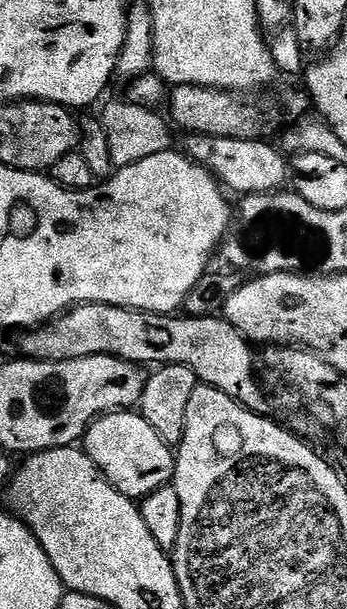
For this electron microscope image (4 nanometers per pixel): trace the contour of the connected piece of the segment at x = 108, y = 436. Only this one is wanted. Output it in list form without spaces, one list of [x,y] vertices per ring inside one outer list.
[[[114,411],[97,417],[87,429],[85,451],[107,482],[132,499],[145,498],[163,485],[172,484],[175,476],[172,446],[165,444],[138,411]]]

